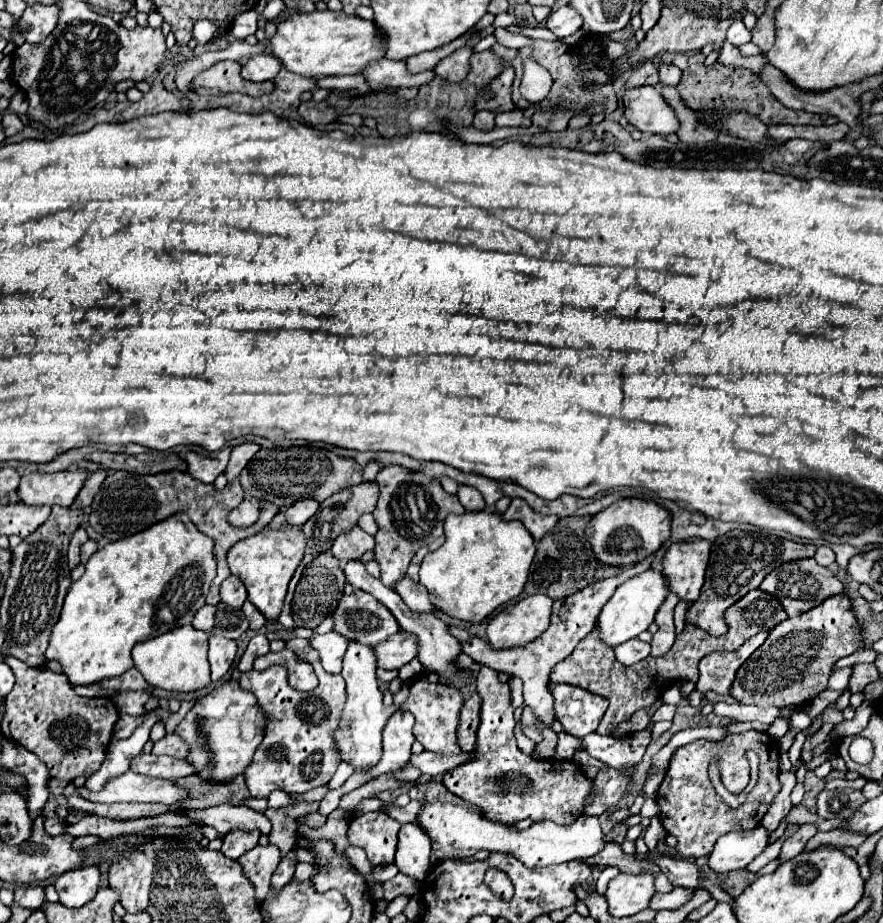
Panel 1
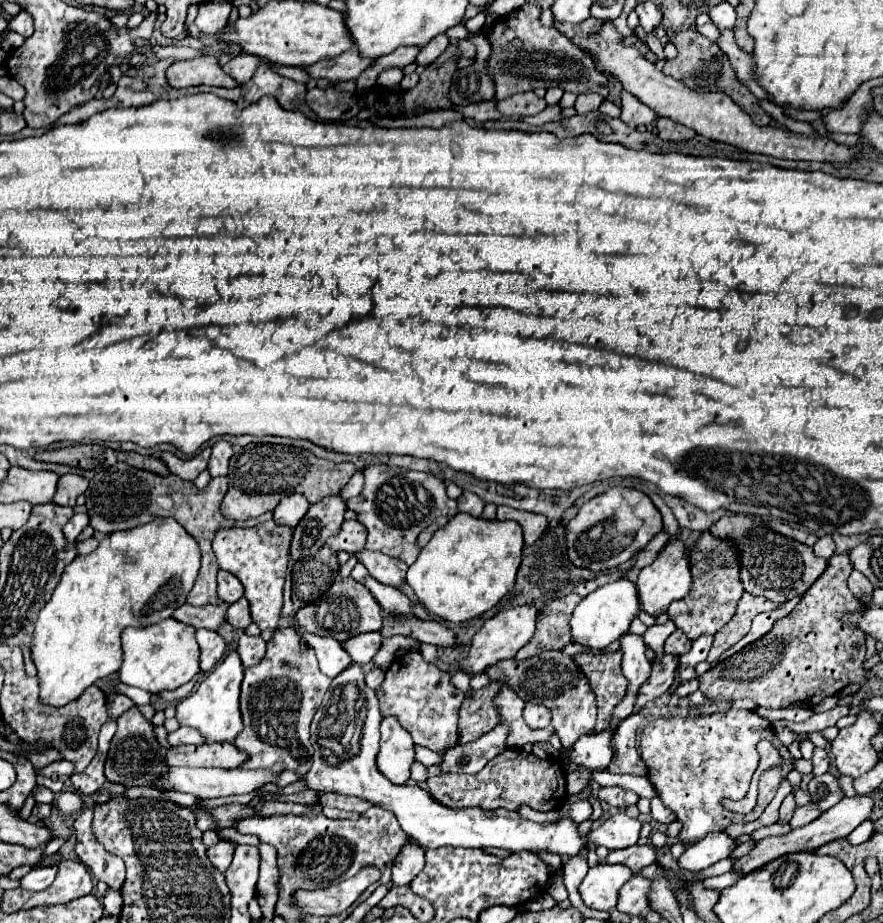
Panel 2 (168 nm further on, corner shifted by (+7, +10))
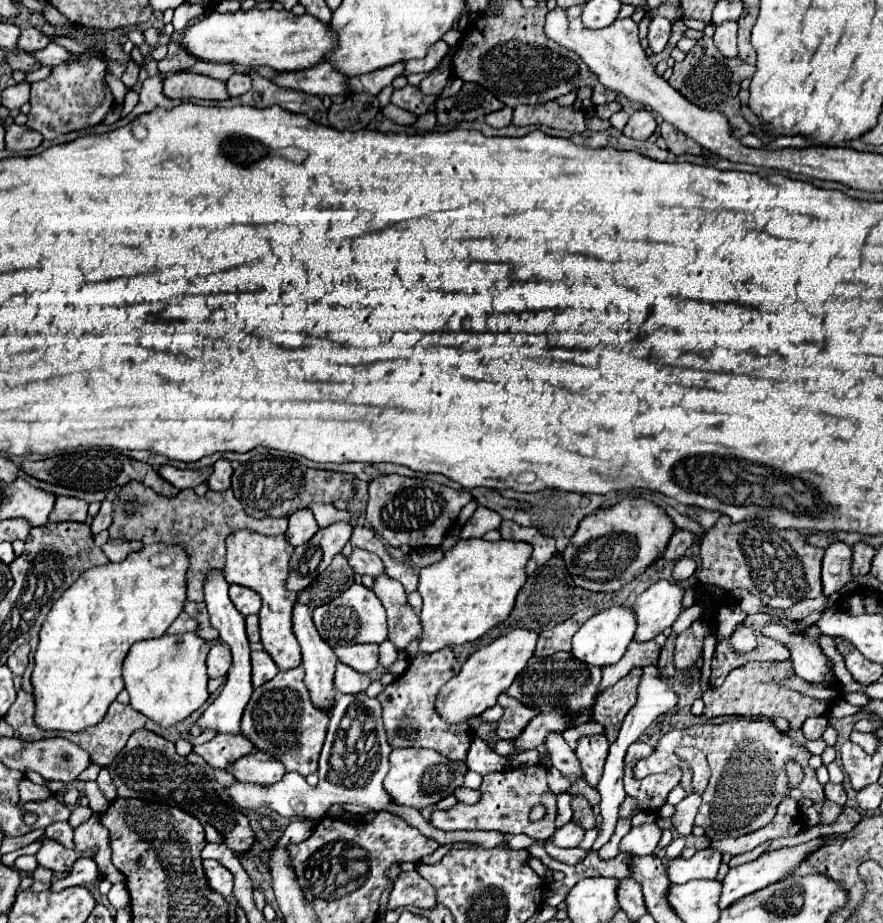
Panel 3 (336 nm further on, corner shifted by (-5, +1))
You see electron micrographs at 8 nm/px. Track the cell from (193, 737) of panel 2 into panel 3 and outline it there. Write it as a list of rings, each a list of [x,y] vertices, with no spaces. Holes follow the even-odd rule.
[[[216,735],[212,741],[194,747],[194,753],[198,753],[206,763],[210,763],[214,769],[226,771],[236,759],[246,757],[254,753],[256,747],[252,747],[252,741],[244,735]]]

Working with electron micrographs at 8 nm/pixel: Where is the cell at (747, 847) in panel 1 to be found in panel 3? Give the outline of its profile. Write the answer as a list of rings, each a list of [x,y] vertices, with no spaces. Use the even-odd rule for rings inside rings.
[[[716,849],[696,851],[694,857],[690,859],[684,859],[684,857],[670,859],[666,863],[668,881],[678,885],[678,883],[686,883],[692,879],[714,879],[720,867],[720,859],[722,855]]]

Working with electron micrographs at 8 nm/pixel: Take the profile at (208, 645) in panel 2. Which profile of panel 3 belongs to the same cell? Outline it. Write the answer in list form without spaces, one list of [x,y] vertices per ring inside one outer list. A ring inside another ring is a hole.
[[[214,643],[208,653],[208,677],[216,679],[216,677],[226,675],[230,665],[232,665],[232,653],[230,653],[228,645]]]

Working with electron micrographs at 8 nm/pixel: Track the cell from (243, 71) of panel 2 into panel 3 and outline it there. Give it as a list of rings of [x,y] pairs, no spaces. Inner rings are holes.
[[[234,73],[228,81],[226,81],[226,89],[228,89],[228,95],[230,97],[240,97],[244,93],[248,93],[252,89],[252,81],[248,75],[242,75],[242,73]]]

